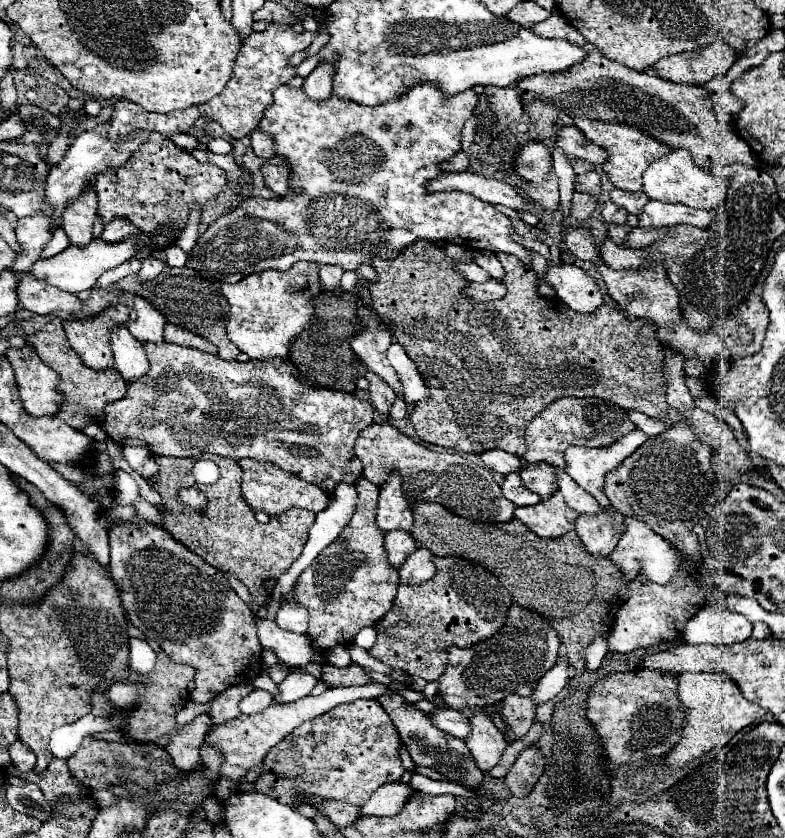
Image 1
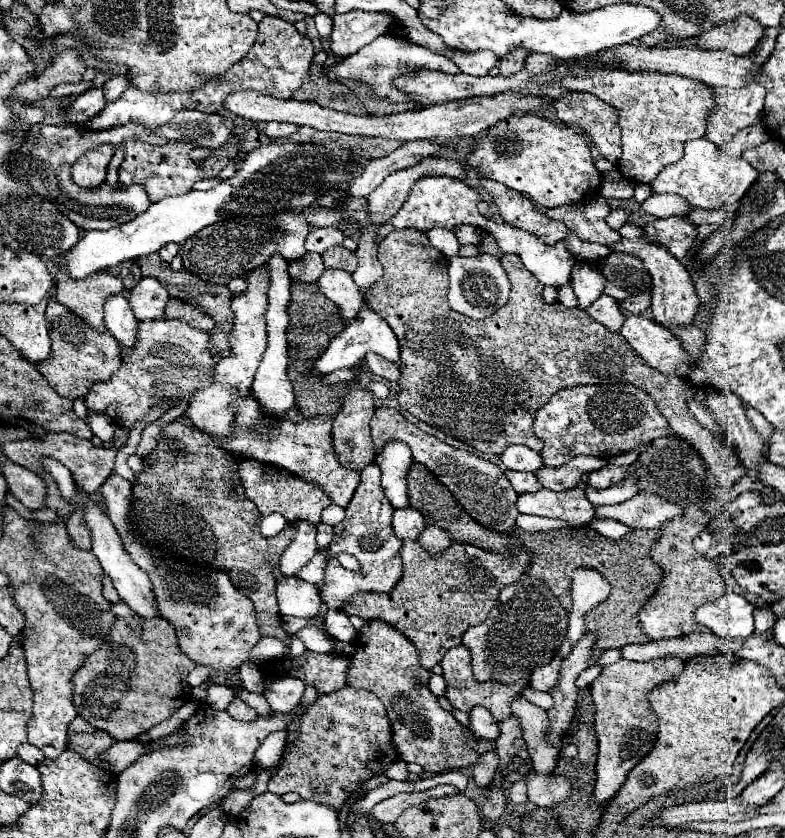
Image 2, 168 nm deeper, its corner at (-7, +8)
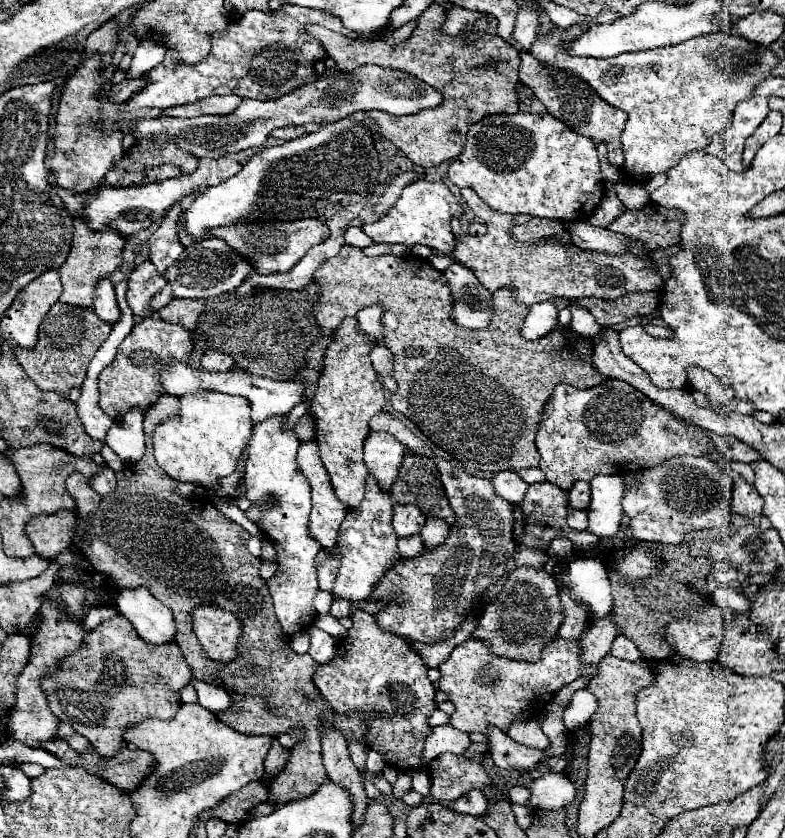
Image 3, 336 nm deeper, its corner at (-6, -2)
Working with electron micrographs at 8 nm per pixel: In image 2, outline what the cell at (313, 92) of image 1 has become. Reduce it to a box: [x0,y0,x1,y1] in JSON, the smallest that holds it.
[331,10,395,60]

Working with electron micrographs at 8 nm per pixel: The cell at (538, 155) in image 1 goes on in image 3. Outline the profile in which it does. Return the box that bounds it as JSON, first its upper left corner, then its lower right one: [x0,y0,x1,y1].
[448,112,604,222]

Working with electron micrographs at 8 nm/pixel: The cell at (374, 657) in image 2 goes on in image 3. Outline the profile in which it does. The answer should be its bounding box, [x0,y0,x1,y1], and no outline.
[314,612,436,772]

